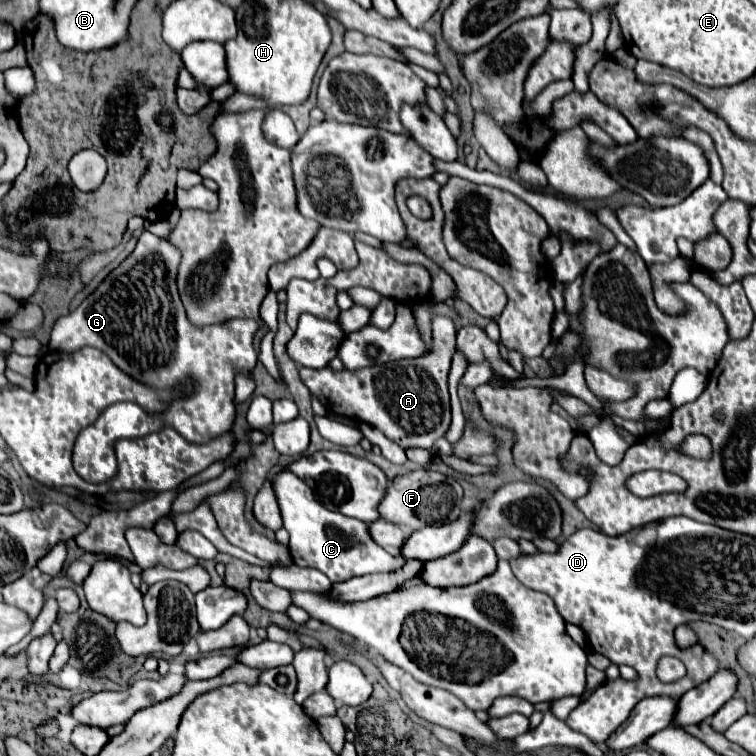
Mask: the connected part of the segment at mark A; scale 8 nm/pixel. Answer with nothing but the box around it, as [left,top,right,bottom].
[299,315,455,447]

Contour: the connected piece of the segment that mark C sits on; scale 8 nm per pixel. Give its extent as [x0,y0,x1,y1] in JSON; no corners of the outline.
[273,471,405,583]

